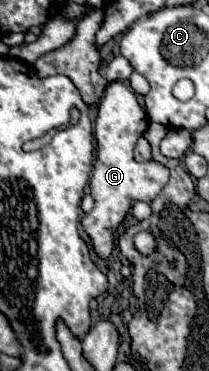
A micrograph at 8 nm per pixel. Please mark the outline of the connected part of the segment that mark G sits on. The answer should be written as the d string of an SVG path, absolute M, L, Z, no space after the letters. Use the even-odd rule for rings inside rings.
M120 81L110 83L104 91L104 99L100 101L98 119L94 125L94 137L98 143L96 163L90 177L90 195L94 197L94 209L86 213L82 219L82 227L90 237L94 253L100 259L108 259L112 255L114 231L124 221L132 203L152 201L168 183L170 171L162 163L154 159L138 163L132 155L136 139L146 131L146 127L148 127L148 117L138 105L136 93Z

